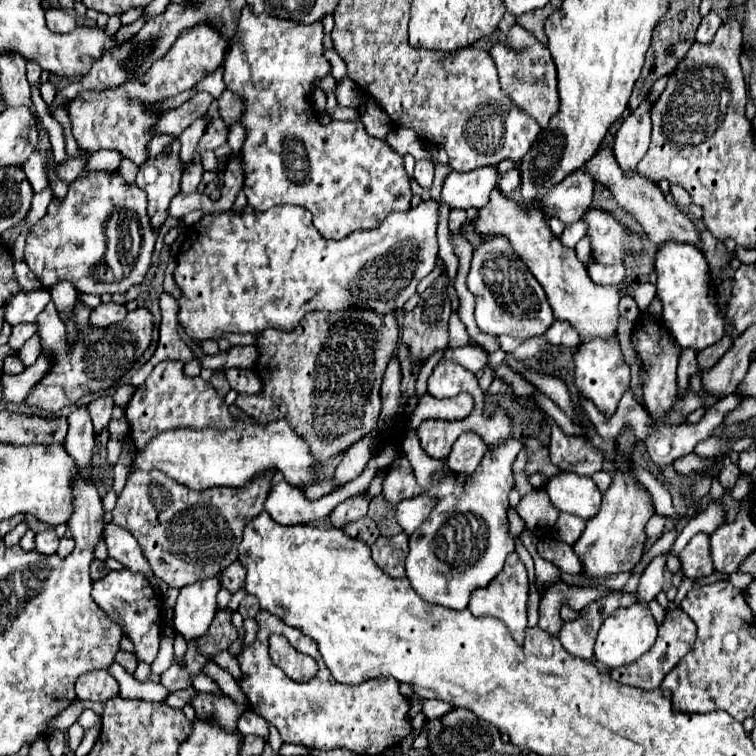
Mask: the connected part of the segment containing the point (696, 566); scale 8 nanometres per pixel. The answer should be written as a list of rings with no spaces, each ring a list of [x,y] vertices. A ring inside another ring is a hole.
[[[696,534],[678,554],[678,560],[682,562],[682,570],[686,576],[710,576],[714,572],[714,566],[710,556],[708,534]]]

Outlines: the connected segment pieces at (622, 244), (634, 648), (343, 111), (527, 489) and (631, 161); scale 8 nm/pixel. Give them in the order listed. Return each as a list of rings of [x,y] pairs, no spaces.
[[[590,208],[582,220],[588,224],[586,236],[590,238],[594,262],[618,264],[624,262],[626,256],[638,256],[642,252],[642,236],[616,220],[614,214]]]
[[[632,604],[628,608],[614,610],[600,626],[594,656],[606,668],[620,668],[636,662],[644,652],[648,652],[656,642],[656,620],[644,604]]]
[[[338,106],[334,112],[330,112],[330,116],[336,120],[358,120],[360,118],[356,108],[342,108],[342,106]]]
[[[522,452],[518,454],[518,458],[516,458],[516,462],[514,462],[514,480],[516,480],[516,490],[520,492],[520,496],[526,496],[526,494],[530,494],[530,492],[536,492],[536,488],[528,482],[528,478],[526,478],[526,474],[522,472],[522,464],[526,464],[526,456],[522,456]]]
[[[646,98],[634,112],[630,112],[630,116],[624,120],[614,138],[614,156],[618,164],[628,172],[636,170],[638,160],[642,160],[648,150],[652,134],[650,110],[652,104]]]

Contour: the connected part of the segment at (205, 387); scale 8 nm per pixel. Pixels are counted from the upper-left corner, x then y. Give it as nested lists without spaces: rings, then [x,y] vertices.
[[[168,360],[160,362],[146,382],[136,388],[132,400],[126,406],[126,420],[130,424],[130,440],[140,452],[152,438],[170,428],[234,428],[234,416],[228,412],[224,398],[216,394],[210,382],[202,378],[190,378],[184,374],[184,362]]]

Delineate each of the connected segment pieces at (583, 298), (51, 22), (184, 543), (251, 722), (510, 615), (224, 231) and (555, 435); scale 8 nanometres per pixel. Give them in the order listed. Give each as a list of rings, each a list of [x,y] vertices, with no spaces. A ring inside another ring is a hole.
[[[494,188],[490,202],[478,210],[474,228],[480,236],[506,236],[514,254],[528,266],[534,278],[542,284],[556,320],[570,322],[582,338],[610,338],[618,326],[620,294],[614,286],[598,286],[586,276],[586,266],[576,258],[574,248],[562,246],[560,238],[552,234],[544,220],[544,212],[536,206],[522,206],[506,198],[500,188]]]
[[[52,6],[46,8],[46,22],[52,32],[70,32],[76,28],[76,18],[72,18],[66,12],[62,12],[60,8],[52,8]]]
[[[136,468],[118,496],[116,508],[112,510],[112,522],[138,540],[158,578],[172,588],[182,588],[194,580],[218,576],[238,558],[242,530],[250,518],[262,512],[262,504],[272,486],[272,476],[274,472],[270,468],[256,476],[252,480],[252,490],[242,486],[194,492],[160,470],[144,472]],[[152,500],[156,500],[156,506]]]
[[[248,708],[244,714],[240,714],[240,718],[238,718],[238,730],[240,730],[244,736],[248,736],[248,734],[258,734],[258,736],[262,736],[264,740],[268,740],[268,724],[266,724],[266,720],[260,718],[256,712],[252,712],[250,708]]]
[[[512,552],[506,558],[506,564],[504,564],[502,572],[488,586],[476,588],[472,592],[468,608],[476,616],[496,616],[496,618],[502,618],[502,622],[508,626],[512,638],[522,644],[524,628],[526,628],[526,600],[528,600],[528,576],[526,576],[526,568],[524,568],[522,560],[518,558],[518,554]]]
[[[424,198],[410,212],[390,214],[378,228],[358,230],[334,242],[322,238],[306,208],[278,206],[266,212],[222,212],[204,214],[202,220],[186,230],[186,238],[176,254],[176,284],[184,296],[178,300],[178,320],[192,342],[218,340],[226,332],[258,334],[266,328],[292,330],[298,320],[312,310],[338,310],[350,306],[392,312],[402,308],[416,292],[418,282],[432,272],[438,262],[438,204]]]
[[[554,426],[550,442],[552,464],[556,464],[560,470],[574,472],[578,476],[592,476],[594,472],[602,470],[604,456],[596,448],[592,448],[586,436],[570,440],[572,442],[568,442],[568,436],[558,426]]]

